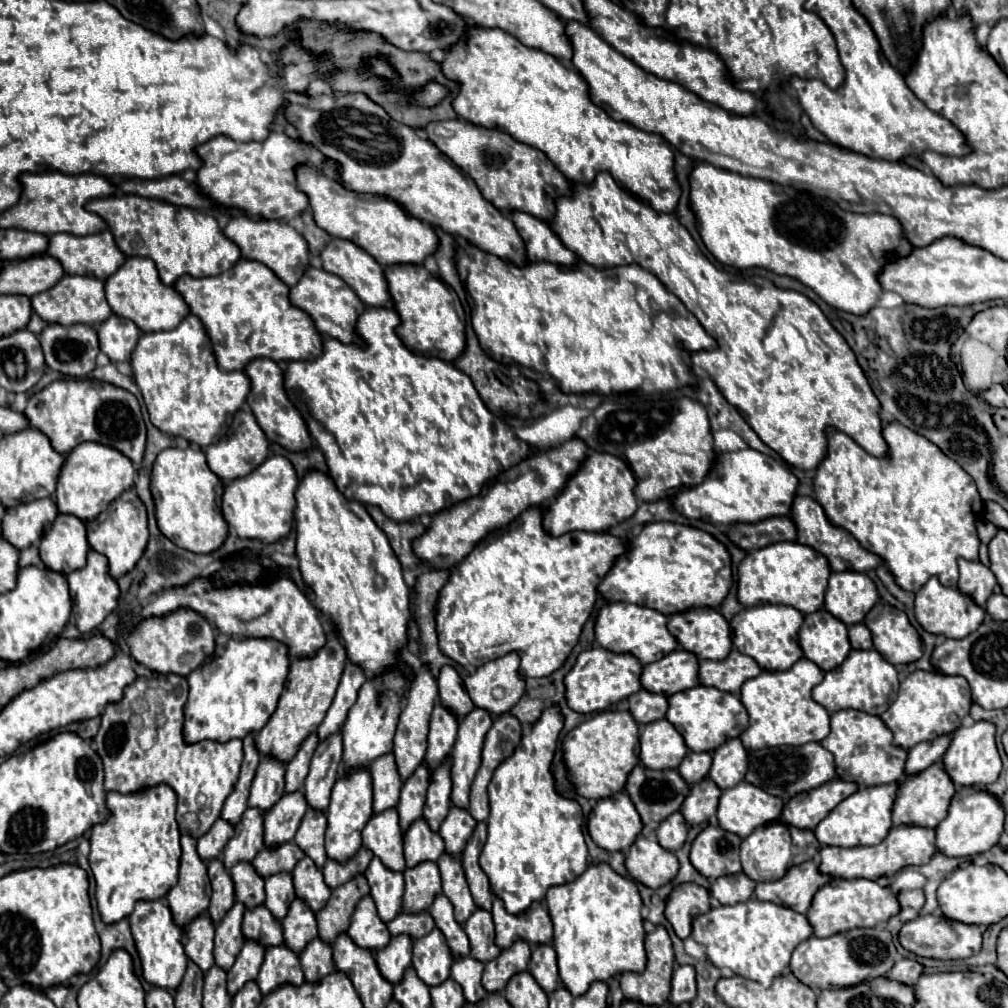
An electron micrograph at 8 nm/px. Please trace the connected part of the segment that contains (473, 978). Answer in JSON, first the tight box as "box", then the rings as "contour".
{"box":[451,954,487,1002],"contour":[[[471,954],[465,958],[455,958],[451,966],[451,978],[461,984],[465,1000],[467,1002],[479,1002],[481,998],[487,996],[487,990],[481,984],[481,974],[483,974],[483,962],[473,958]]]}

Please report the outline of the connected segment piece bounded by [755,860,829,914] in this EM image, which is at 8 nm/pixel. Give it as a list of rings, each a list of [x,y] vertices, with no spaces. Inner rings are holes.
[[[809,860],[799,866],[793,866],[781,880],[757,884],[755,896],[759,900],[767,900],[767,902],[791,908],[795,912],[807,914],[813,902],[813,896],[827,882],[829,882],[829,876],[821,874],[819,862]]]

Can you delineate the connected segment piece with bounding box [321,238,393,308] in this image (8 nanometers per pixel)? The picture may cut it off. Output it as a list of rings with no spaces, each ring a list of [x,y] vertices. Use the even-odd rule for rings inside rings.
[[[331,238],[331,242],[321,250],[321,260],[323,260],[323,268],[327,272],[339,276],[345,284],[349,284],[367,306],[393,308],[391,296],[387,290],[387,280],[383,276],[383,266],[377,264],[377,260],[373,256],[365,254],[365,250],[361,250],[357,244],[353,244],[349,240],[341,240],[341,238]]]

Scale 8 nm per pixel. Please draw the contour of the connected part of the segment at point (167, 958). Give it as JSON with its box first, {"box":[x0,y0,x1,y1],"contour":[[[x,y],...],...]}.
{"box":[129,900,187,992],"contour":[[[139,900],[133,914],[129,916],[129,924],[141,958],[145,980],[153,986],[167,988],[169,992],[177,990],[187,968],[187,954],[183,948],[183,928],[173,920],[169,906],[161,900]]]}

